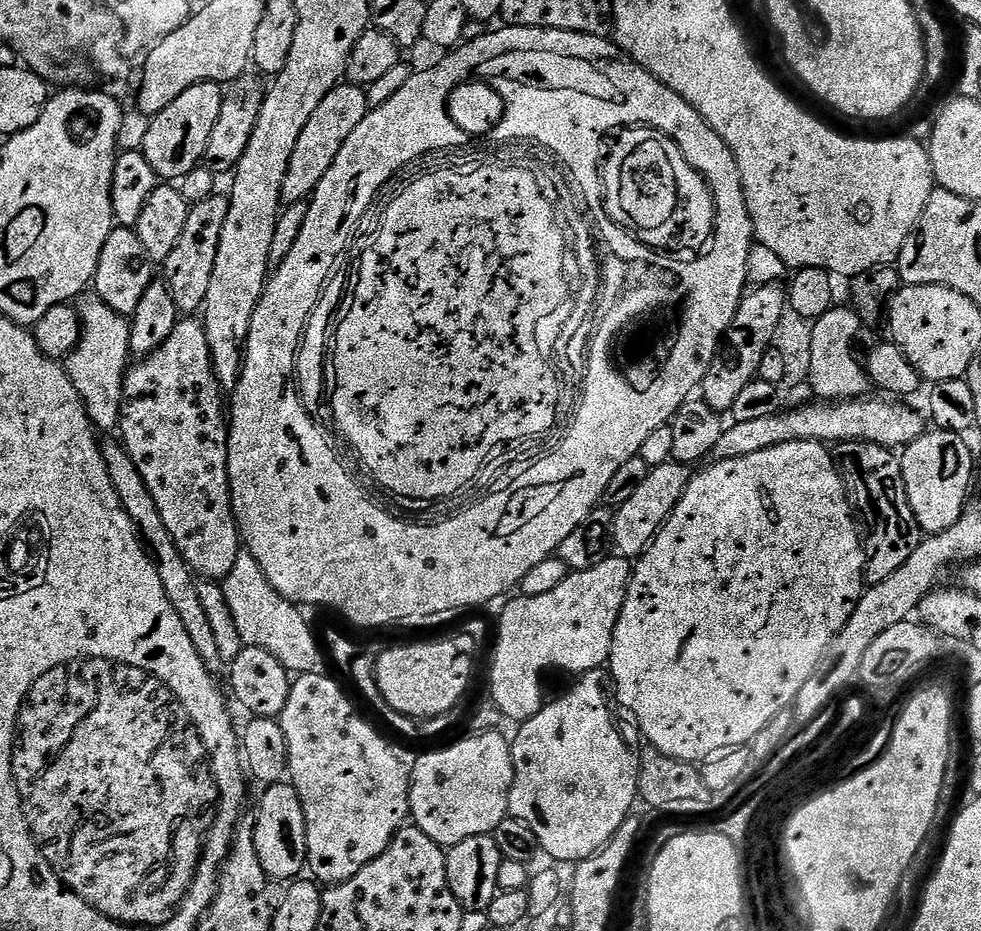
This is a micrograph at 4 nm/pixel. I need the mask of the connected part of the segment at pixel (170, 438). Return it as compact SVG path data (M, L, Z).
M199 319L177 320L170 338L166 338L158 350L137 359L127 369L118 436L130 458L134 458L134 466L138 466L138 474L142 474L146 490L150 490L158 506L158 514L162 514L162 523L166 530L170 530L170 538L174 538L178 554L182 554L192 573L201 581L222 582L242 555L242 541L228 481L226 396L216 377L210 342L206 342L206 330Z

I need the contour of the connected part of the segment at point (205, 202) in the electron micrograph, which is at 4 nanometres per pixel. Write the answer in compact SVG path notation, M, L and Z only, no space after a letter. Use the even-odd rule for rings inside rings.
M220 195L202 198L202 202L189 207L182 238L178 238L178 246L170 250L170 258L162 262L162 279L174 297L174 306L182 314L199 313L206 302L210 277L214 275L214 258L218 258L218 242L222 238L222 226L226 226L228 213L228 196Z

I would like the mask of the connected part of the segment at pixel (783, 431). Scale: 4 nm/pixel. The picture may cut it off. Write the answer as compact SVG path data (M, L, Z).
M869 398L843 399L839 402L813 402L804 404L801 408L792 408L781 411L775 416L757 418L751 422L732 422L725 427L724 433L718 438L718 444L714 446L711 454L713 461L729 460L730 458L742 458L746 454L758 454L758 450L766 450L770 446L778 446L782 442L794 442L795 440L819 440L821 442L843 442L845 440L865 440L871 444L881 444L884 448L900 450L910 442L914 442L923 436L926 431L924 420L912 408L907 408L907 403L897 402L892 398L880 398L884 400L868 400Z

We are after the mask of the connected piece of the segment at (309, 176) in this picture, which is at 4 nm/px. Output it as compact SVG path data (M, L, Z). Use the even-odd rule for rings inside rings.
M341 82L336 85L326 98L322 98L318 110L314 110L310 122L306 122L306 130L298 138L298 146L294 146L294 155L290 158L290 166L286 170L286 182L282 182L281 201L285 205L296 204L299 200L308 200L316 191L318 182L326 178L326 170L334 166L334 158L338 158L338 150L354 134L354 126L366 118L370 110L368 93L359 84Z

